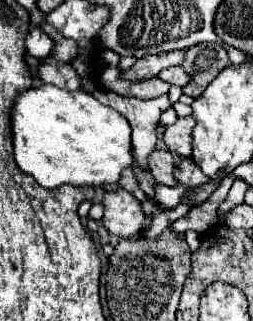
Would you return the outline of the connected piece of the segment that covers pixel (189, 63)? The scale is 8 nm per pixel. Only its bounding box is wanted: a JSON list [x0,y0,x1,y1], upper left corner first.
[181,42,229,98]

